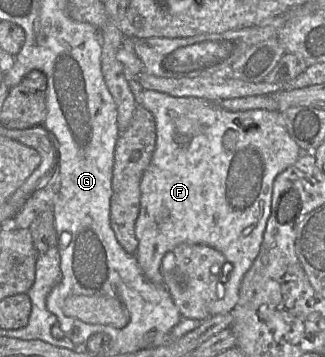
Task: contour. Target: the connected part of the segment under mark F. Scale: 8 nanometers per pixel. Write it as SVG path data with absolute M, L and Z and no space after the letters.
M143 89L139 95L135 96L135 100L138 105L142 105L153 114L156 124L156 147L152 155L151 162L144 171L140 182L140 210L135 222L135 235L138 240L138 247L135 256L138 264L149 281L158 285L163 285L161 262L163 257L168 252L171 252L176 246L180 244L202 244L218 250L226 258L226 261L230 263L230 270L224 284L224 294L222 291L223 283L219 281L218 299L209 304L208 312L209 316L228 313L234 308L239 299L239 288L243 276L249 270L259 253L266 223L271 212L274 180L278 174L292 166L297 161L300 156L300 147L289 135L279 111L252 109L232 112L222 108L218 104L219 102L212 102L198 97L173 97L162 92L145 89Z

